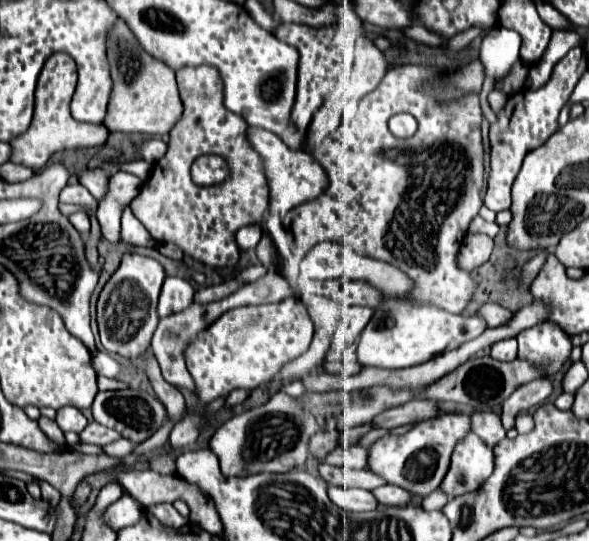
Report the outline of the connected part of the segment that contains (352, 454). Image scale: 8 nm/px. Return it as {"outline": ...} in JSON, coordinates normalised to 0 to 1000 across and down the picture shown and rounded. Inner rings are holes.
{"outline":[[[579,826],[579,856],[576,860],[593,860],[603,867],[616,867],[623,856],[623,830],[616,826],[593,826],[582,830]]]}

